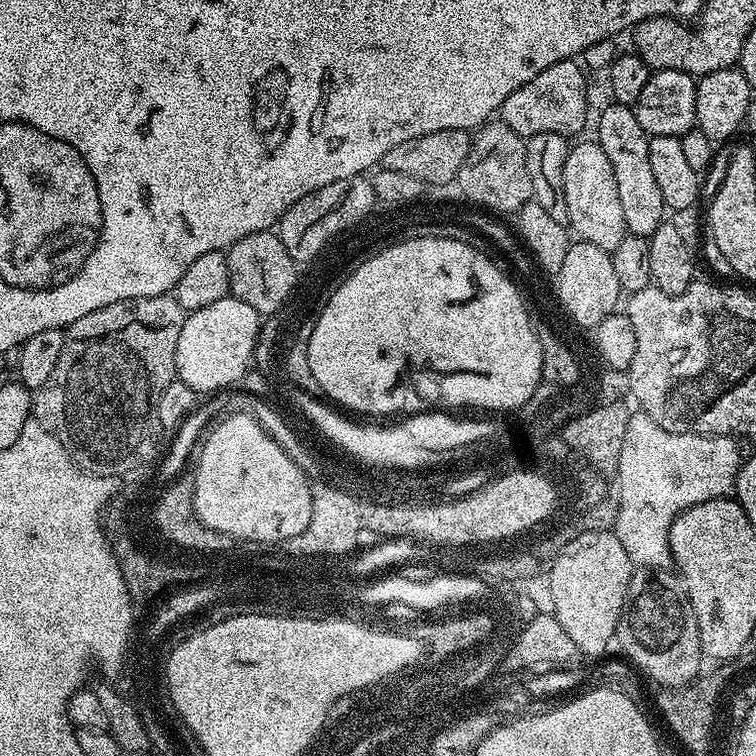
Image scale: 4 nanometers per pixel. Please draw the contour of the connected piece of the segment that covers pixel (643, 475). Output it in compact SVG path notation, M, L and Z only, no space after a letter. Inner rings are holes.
M636 410L628 417L628 425L626 426L626 438L622 438L622 454L620 461L614 473L614 488L620 491L619 498L615 501L616 520L614 523L614 533L618 541L622 542L622 547L626 550L626 554L632 560L633 565L637 569L659 568L667 569L672 564L672 551L670 550L670 526L674 522L674 518L678 513L686 511L690 506L694 506L698 502L706 502L707 500L718 500L728 498L733 495L736 486L736 475L742 463L742 455L740 456L740 448L736 444L737 441L732 436L703 436L697 432L671 432L670 430L662 430L662 426L658 426L658 422L654 422L645 412Z

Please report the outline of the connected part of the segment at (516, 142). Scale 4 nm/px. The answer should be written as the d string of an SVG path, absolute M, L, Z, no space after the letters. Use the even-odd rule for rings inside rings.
M493 118L475 129L466 172L469 177L477 176L484 180L484 188L472 190L471 198L486 202L492 208L515 208L518 211L526 201L532 199L530 170L526 170L525 137L510 130L510 126L506 126L499 118Z

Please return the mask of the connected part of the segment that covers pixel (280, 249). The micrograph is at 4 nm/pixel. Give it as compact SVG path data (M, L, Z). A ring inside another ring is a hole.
M272 230L246 234L246 238L226 249L226 255L230 270L229 293L246 302L246 306L254 306L254 310L261 314L278 311L285 293L292 286L293 271L298 267L296 260L286 254L286 246L282 246L279 235Z

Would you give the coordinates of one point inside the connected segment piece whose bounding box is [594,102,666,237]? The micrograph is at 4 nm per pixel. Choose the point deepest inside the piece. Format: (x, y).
(626, 144)

